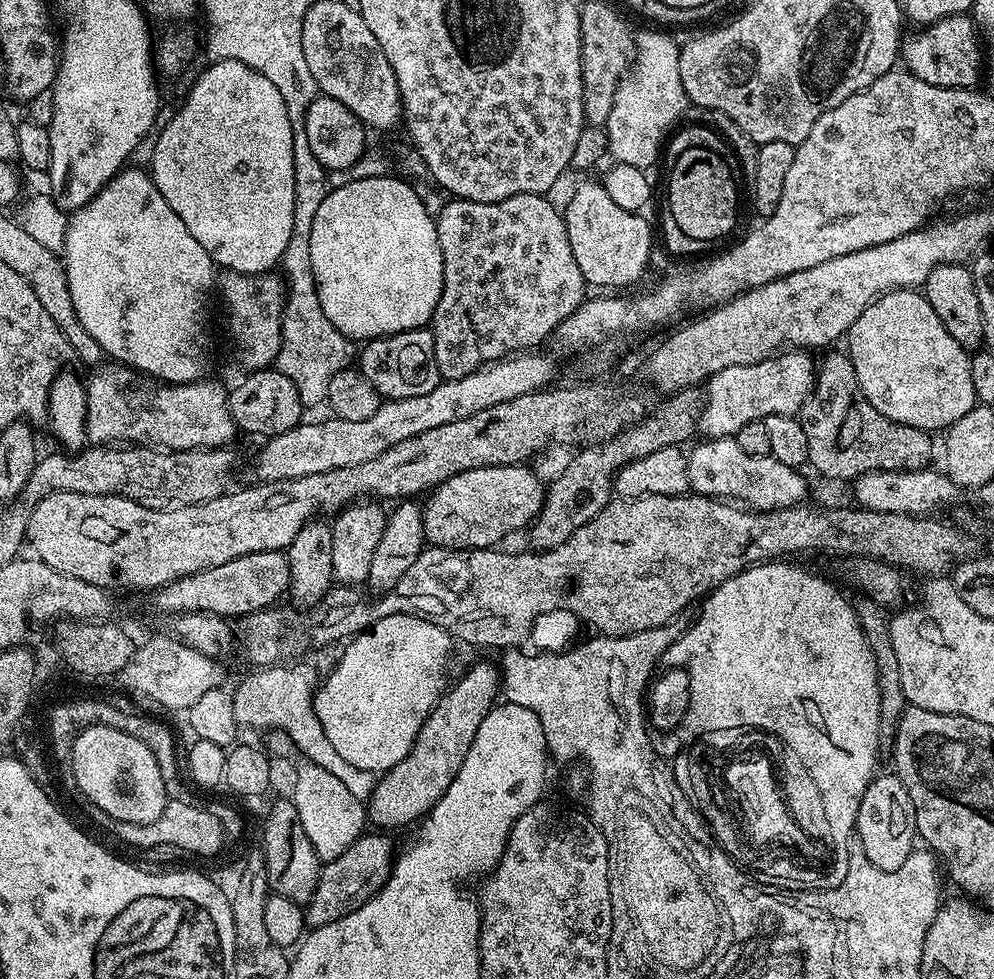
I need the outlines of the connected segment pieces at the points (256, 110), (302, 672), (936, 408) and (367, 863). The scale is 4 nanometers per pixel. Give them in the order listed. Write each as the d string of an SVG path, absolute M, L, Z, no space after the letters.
M217 60L207 66L209 68L193 82L184 105L169 118L164 129L161 127L155 133L156 145L152 148L150 175L162 198L170 202L170 210L174 210L178 218L182 218L186 230L190 230L190 234L194 234L195 240L201 244L202 250L210 254L217 269L257 276L260 272L273 271L283 261L286 242L290 242L290 230L294 230L294 130L286 101L282 98L281 92L270 83L270 78L265 78L263 74L258 74L258 70L237 60Z
M292 662L287 666L268 666L263 670L253 671L256 672L253 676L246 677L237 688L234 688L232 701L237 725L244 727L245 724L248 728L264 728L263 730L279 730L286 733L303 759L313 760L318 766L322 766L322 770L330 770L330 774L334 774L338 782L343 782L346 790L350 790L350 794L361 798L371 796L376 788L377 773L370 770L358 770L358 766L350 766L350 762L346 762L346 758L342 758L342 754L334 750L334 745L331 744L330 738L326 738L326 730L322 730L322 722L318 722L318 714L312 705L312 698L316 695L318 687L318 676L316 680L315 670L308 664L300 663L304 662Z
M896 288L893 292L882 294L874 302L870 302L870 306L866 306L866 310L862 310L862 314L858 314L854 326L850 326L846 343L848 343L846 355L849 362L854 366L854 374L858 378L860 393L870 402L870 406L874 406L874 410L886 414L886 418L890 418L894 422L902 422L906 426L922 428L925 432L932 434L935 433L935 428L947 430L978 404L974 394L974 385L972 385L970 379L969 349L958 346L958 342L954 342L954 338L950 338L950 330L946 330L946 326L942 326L942 321L938 318L938 314L934 314L934 306L930 306L930 302L925 298L923 291L911 288Z
M365 834L359 836L350 846L346 846L346 850L335 853L329 860L332 861L329 864L327 861L321 867L318 886L314 890L310 902L306 905L306 924L309 929L321 928L330 922L338 922L338 918L361 908L390 878L394 863L394 851L392 852L390 845L380 844L378 837Z

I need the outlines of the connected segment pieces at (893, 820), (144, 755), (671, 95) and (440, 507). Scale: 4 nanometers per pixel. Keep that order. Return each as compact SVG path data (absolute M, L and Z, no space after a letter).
M894 774L877 775L870 782L866 794L862 794L862 806L858 806L855 839L862 842L862 850L878 870L893 872L910 858L918 844L916 830L916 811L906 786Z
M110 726L79 729L72 743L71 768L76 788L85 796L84 800L122 822L154 822L168 804L168 791L162 782L162 770L158 770L158 762L154 762L154 754L150 754L138 738L122 734L122 730Z
M637 31L635 37L636 55L630 69L630 81L632 80L632 84L628 84L629 82L621 83L620 89L616 92L616 97L614 98L614 106L608 115L606 125L607 155L615 163L648 170L648 167L659 156L661 159L662 149L665 147L670 133L677 127L677 125L675 126L676 119L683 114L684 108L687 109L689 107L689 103L688 95L684 93L684 87L682 86L682 70L678 68L681 45L679 43L675 44L664 32Z
M495 464L494 466L486 466L485 468L475 468L474 470L466 470L462 474L454 474L446 482L442 482L436 488L433 488L430 495L427 497L428 501L423 501L422 511L424 514L424 539L429 545L437 548L490 548L499 545L499 540L507 538L511 532L516 532L527 529L535 520L537 514L542 510L544 505L544 493L546 491L545 481L540 481L534 473L528 469L528 466L521 466L518 464Z

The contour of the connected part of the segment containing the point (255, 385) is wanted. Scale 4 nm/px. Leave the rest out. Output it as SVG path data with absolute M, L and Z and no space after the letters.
M269 366L259 370L252 370L241 384L236 384L228 392L228 409L234 418L237 429L241 433L249 432L252 436L271 438L278 434L286 434L286 430L297 428L305 415L304 404L298 398L298 390L290 378Z

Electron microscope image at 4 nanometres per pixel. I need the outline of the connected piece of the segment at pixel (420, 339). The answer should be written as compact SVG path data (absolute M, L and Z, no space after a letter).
M427 327L367 341L358 352L358 371L384 400L418 398L418 394L430 394L442 382L434 358L434 338Z

